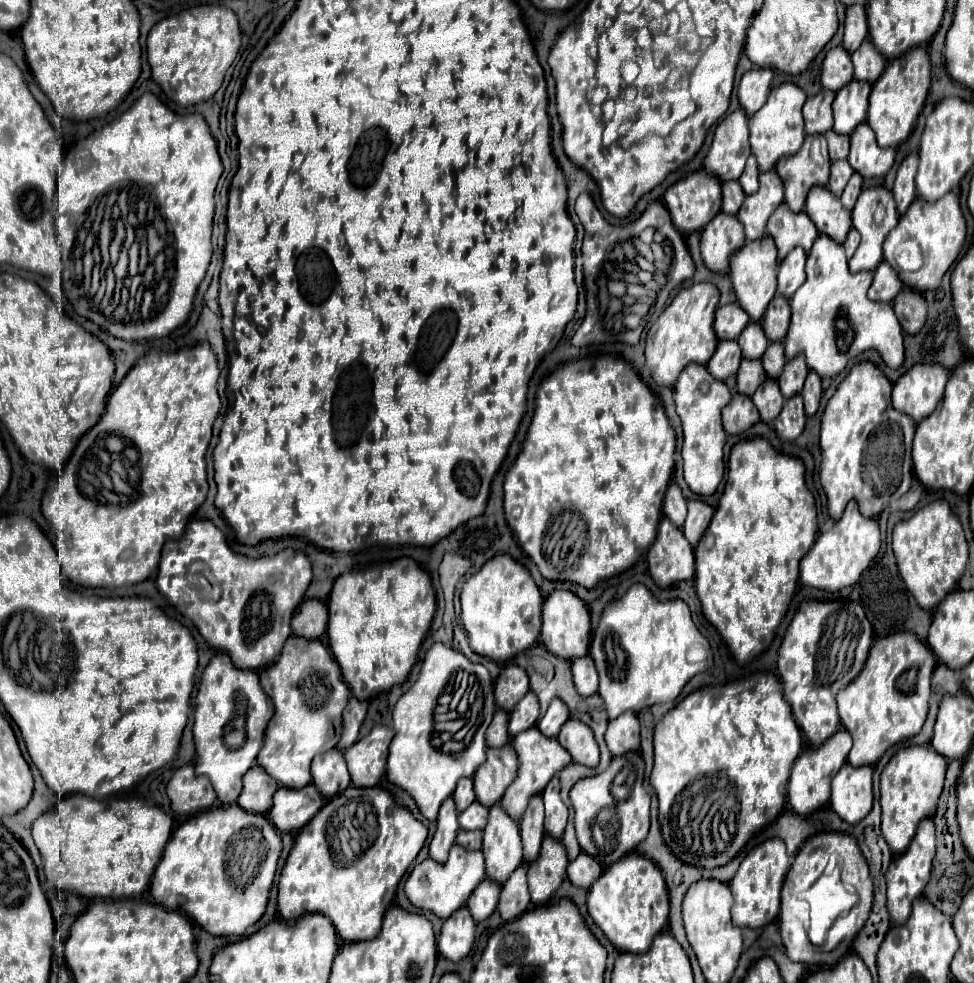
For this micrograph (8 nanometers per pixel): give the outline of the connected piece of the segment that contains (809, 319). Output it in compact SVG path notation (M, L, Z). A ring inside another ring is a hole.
M817 236L809 260L807 280L797 288L791 304L791 326L785 338L785 356L791 360L797 354L805 354L807 366L821 378L835 376L849 360L863 354L865 350L877 350L889 368L903 364L903 332L891 304L875 302L867 298L867 288L873 280L873 272L851 274L843 246L829 236ZM837 320L847 320L843 330L837 328ZM843 342L843 350L839 348Z

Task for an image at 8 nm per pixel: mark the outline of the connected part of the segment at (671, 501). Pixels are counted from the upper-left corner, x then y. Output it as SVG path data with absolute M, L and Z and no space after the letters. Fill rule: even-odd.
M673 480L669 484L669 490L665 494L665 500L663 500L663 514L673 520L677 526L683 526L685 518L687 518L687 500L681 492L681 486Z

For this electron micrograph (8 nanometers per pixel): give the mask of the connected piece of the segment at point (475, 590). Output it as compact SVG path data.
M507 554L493 556L491 560L487 560L487 564L483 564L479 572L473 574L473 578L465 582L461 590L461 620L463 620L463 628L469 634L471 648L477 654L489 656L493 662L511 660L515 654L527 650L537 642L541 632L541 606L543 606L543 594L537 588L535 580L531 578L529 570Z

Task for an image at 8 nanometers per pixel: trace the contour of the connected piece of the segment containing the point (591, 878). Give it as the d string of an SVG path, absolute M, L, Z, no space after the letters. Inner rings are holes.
M581 852L567 868L569 880L579 888L589 888L601 876L601 872L601 864L587 852Z

